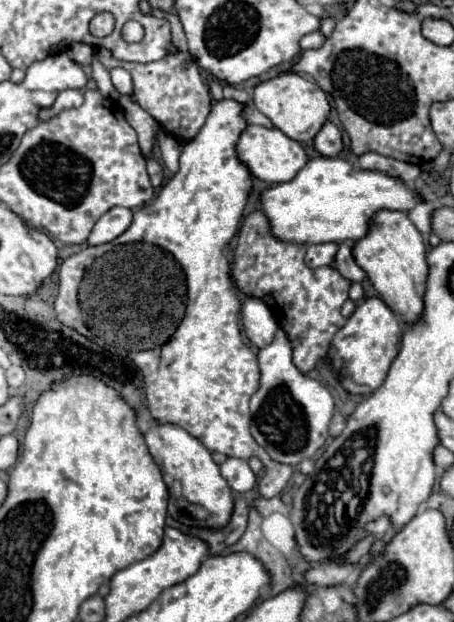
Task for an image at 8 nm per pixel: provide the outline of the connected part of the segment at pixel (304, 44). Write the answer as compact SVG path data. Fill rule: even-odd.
M313 31L313 33L305 35L305 37L299 41L299 45L301 45L301 49L315 49L315 47L321 47L323 41L325 41L325 37L323 37L321 33Z

